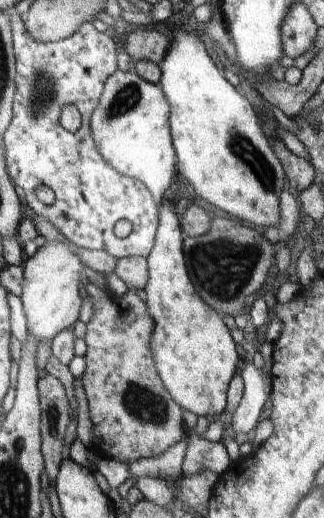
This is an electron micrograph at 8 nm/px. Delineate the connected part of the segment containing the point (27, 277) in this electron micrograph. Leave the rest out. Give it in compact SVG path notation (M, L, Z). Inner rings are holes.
M46 242L24 261L21 301L26 313L27 333L36 341L52 343L56 334L72 328L78 321L84 297L82 259L72 243Z

